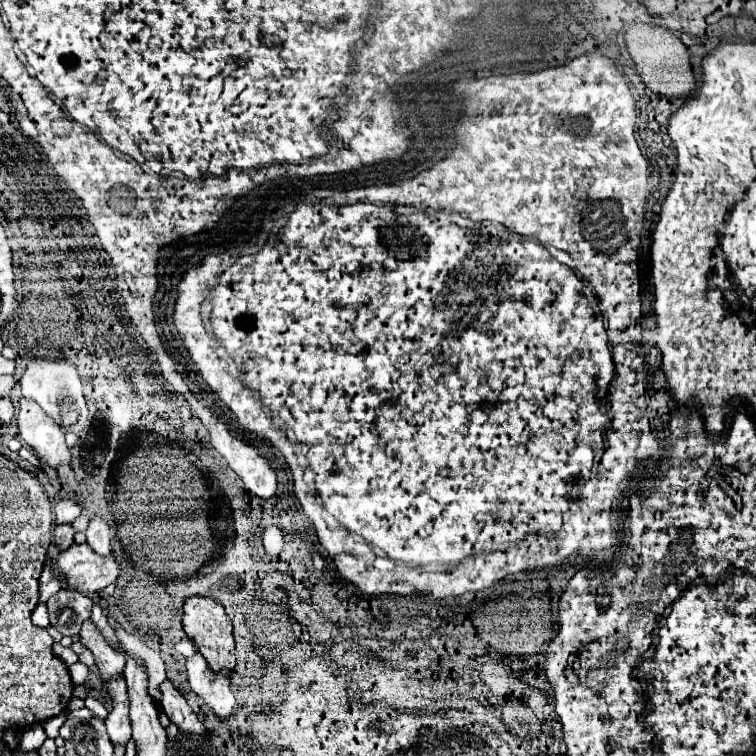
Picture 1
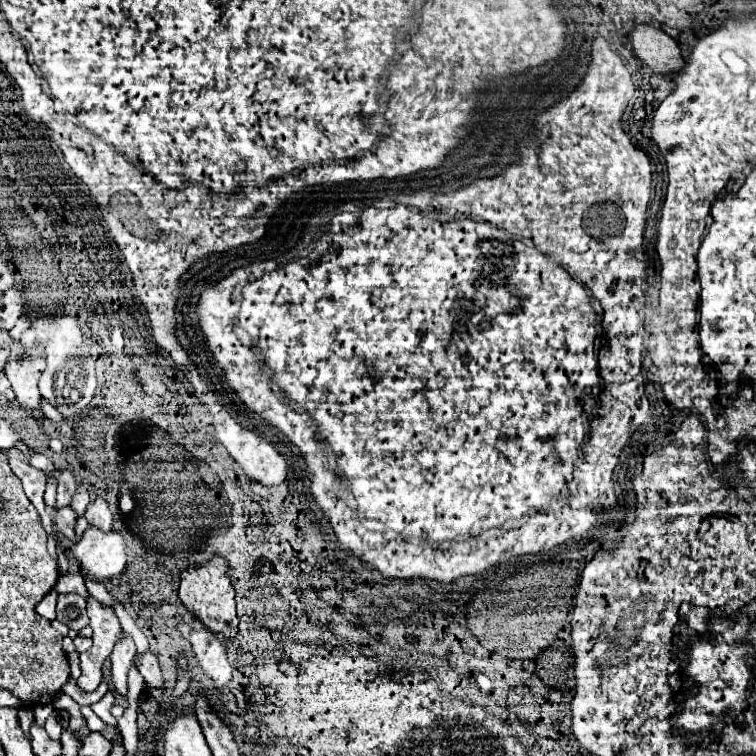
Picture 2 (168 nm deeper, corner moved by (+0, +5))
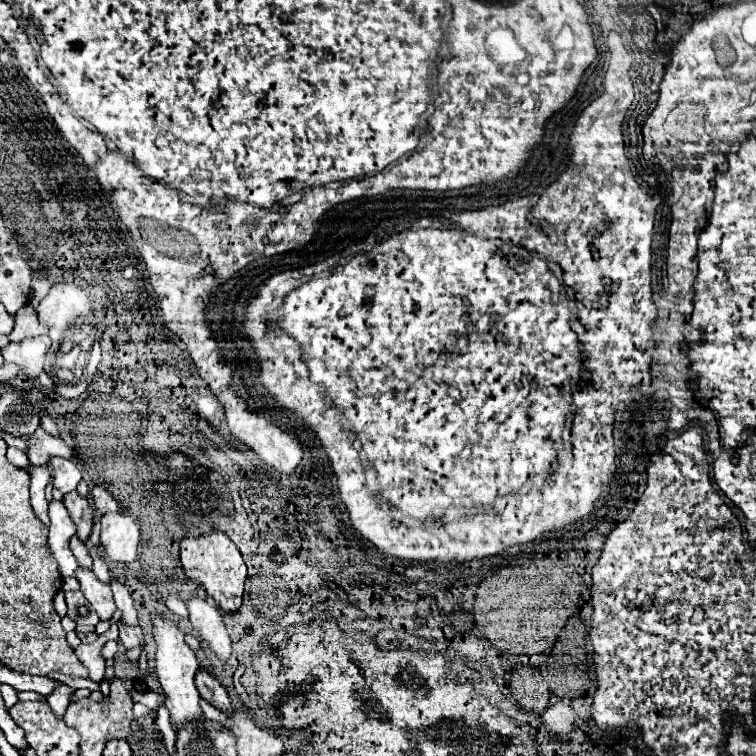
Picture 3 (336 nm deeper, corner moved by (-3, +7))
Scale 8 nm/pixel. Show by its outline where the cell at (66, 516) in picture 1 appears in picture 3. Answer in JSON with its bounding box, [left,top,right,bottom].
[48,458,82,494]

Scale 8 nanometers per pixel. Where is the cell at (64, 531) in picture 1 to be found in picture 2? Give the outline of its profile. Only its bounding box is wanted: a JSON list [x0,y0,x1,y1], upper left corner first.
[55,508,77,542]

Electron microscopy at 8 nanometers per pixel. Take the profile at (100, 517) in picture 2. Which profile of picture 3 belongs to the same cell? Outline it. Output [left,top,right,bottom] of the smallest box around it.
[92,484,120,514]

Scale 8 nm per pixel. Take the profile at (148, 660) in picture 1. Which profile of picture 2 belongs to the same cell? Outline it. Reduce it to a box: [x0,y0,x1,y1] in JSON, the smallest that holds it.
[85,578,115,608]

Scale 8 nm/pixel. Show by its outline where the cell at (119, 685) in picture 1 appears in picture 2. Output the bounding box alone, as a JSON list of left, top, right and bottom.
[111,634,135,698]

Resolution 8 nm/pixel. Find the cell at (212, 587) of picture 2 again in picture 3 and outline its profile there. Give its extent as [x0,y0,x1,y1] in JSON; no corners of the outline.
[180,530,248,612]

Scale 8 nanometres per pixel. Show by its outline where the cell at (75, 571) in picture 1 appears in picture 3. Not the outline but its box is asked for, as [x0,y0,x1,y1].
[102,512,140,562]

